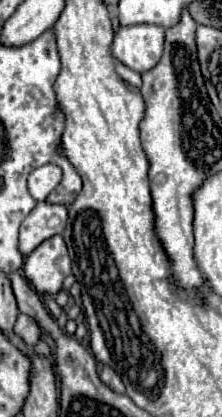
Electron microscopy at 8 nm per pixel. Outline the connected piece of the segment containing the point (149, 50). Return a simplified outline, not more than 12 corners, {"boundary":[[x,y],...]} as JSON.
{"boundary":[[124,26],[112,54],[136,72],[160,62],[164,28]]}

